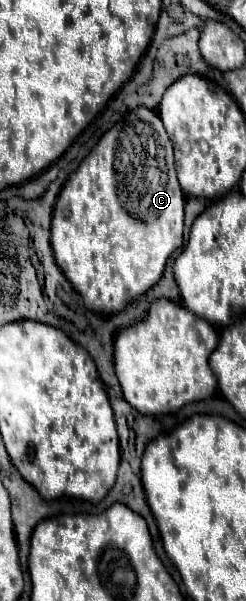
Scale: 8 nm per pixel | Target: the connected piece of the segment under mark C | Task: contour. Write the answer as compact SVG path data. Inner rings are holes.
M139 106L131 112L127 112L123 120L119 120L111 130L107 130L101 136L101 140L91 148L91 152L79 164L77 172L65 182L63 190L59 192L57 204L55 204L55 210L53 210L53 222L51 222L51 246L53 246L55 262L61 268L61 272L65 274L65 278L73 284L73 288L81 294L87 308L91 308L93 312L99 312L99 314L121 312L129 300L137 298L139 294L147 292L149 288L153 288L159 282L159 278L163 276L167 258L171 254L175 254L177 250L181 250L181 246L183 246L183 218L185 218L183 208L185 208L185 194L183 194L183 190L179 186L179 180L177 180L175 162L173 162L173 148L171 148L167 132L163 128L163 122L159 120L157 112L153 112L145 106Z

